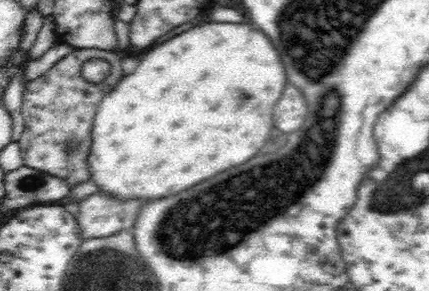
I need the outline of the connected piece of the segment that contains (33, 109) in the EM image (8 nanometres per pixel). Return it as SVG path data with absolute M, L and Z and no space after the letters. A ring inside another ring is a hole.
M76 49L58 60L44 76L28 81L22 103L24 132L18 142L24 166L66 179L70 189L90 180L87 156L92 146L95 112L104 95L118 86L122 78L122 61L116 52ZM90 58L102 58L110 63L111 74L102 83L92 84L82 78L82 64ZM71 143L76 146L71 148Z

